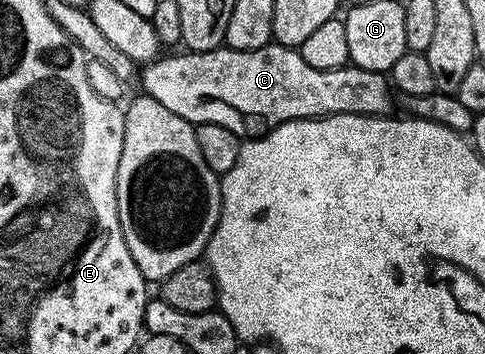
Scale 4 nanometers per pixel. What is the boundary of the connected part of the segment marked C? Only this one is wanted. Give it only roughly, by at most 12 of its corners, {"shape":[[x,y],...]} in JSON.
{"shape":[[271,42],[161,55],[145,95],[257,138],[290,120],[385,116],[383,73],[316,70]]}

